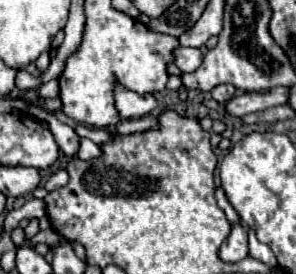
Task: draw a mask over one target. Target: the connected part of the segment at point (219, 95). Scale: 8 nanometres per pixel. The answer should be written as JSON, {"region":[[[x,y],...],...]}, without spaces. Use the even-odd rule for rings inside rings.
{"region":[[[220,84],[220,86],[216,86],[216,88],[212,90],[212,98],[214,98],[216,102],[220,102],[220,104],[228,102],[230,98],[234,98],[234,94],[236,94],[236,88],[234,88],[232,84]]]}

